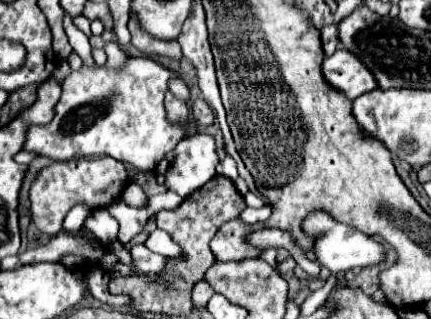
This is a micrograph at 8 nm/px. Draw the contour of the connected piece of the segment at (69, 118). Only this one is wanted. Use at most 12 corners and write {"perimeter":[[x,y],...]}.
{"perimeter":[[73,71],[23,151],[109,155],[151,171],[183,139],[165,117],[171,71]]}

